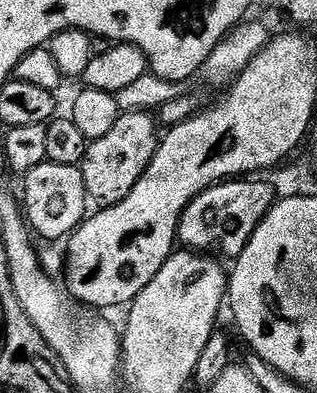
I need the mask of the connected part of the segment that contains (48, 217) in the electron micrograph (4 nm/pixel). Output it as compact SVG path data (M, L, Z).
M48 161L35 165L23 176L23 214L32 230L45 241L61 241L73 234L87 218L87 196L80 166L55 165Z

